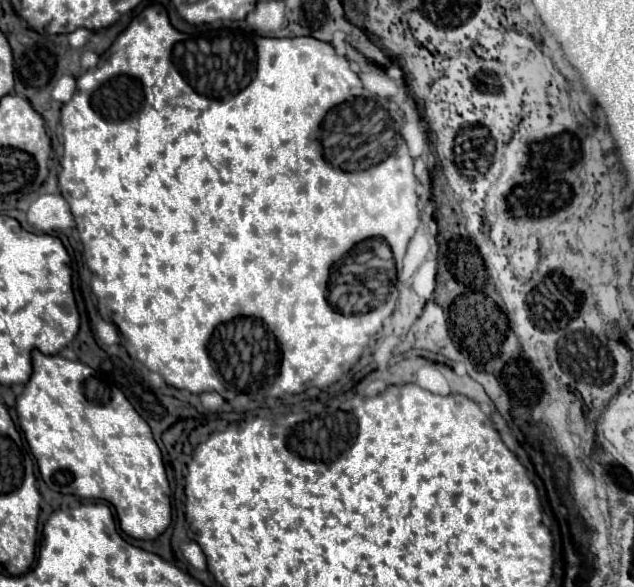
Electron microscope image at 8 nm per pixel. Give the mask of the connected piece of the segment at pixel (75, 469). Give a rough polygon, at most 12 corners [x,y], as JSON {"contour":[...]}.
{"contour":[[32,351],[20,429],[52,491],[156,539],[170,485],[148,423],[80,361]]}

